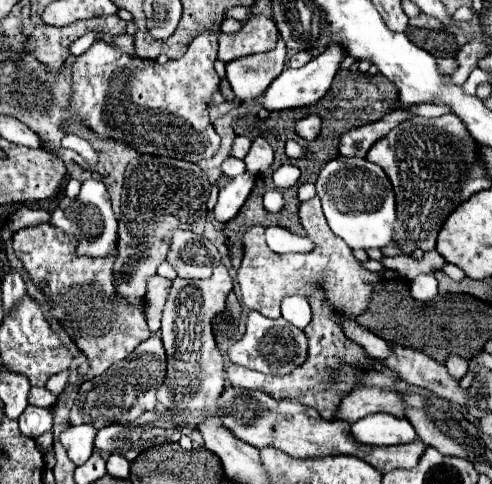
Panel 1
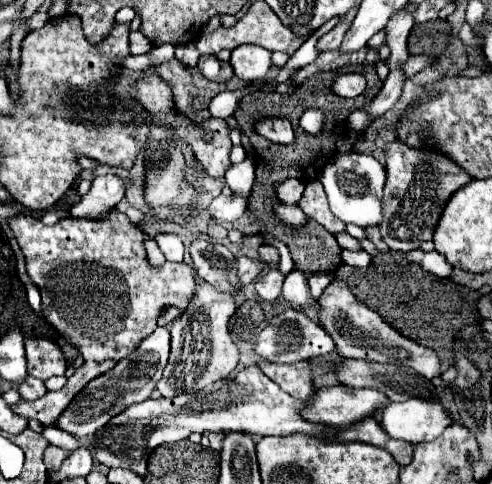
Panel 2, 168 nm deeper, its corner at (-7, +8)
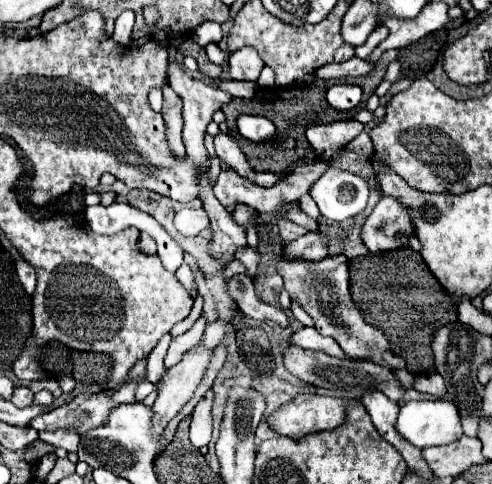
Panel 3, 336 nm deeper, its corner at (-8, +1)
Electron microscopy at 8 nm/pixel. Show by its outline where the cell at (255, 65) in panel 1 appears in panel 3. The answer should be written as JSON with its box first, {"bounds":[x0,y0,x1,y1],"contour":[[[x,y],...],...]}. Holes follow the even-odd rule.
{"bounds":[228,47,264,81],"contour":[[[242,47],[228,55],[228,75],[230,79],[238,81],[256,81],[264,61],[260,59],[258,51],[252,47]]]}

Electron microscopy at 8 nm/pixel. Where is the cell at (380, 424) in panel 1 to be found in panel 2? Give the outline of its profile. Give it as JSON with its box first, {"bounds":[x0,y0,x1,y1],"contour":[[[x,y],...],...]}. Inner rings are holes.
{"bounds":[381,400,453,444],"contour":[[[407,400],[389,404],[381,412],[381,428],[397,440],[421,444],[437,438],[453,422],[451,414],[439,404],[425,404],[425,400]]]}

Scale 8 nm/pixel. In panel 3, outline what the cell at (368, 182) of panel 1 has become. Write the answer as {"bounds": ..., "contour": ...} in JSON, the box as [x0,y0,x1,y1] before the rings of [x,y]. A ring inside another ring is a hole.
{"bounds":[310,165,370,221],"contour":[[[328,165],[310,187],[310,197],[316,201],[320,213],[332,221],[356,217],[366,207],[368,193],[370,187],[362,177],[334,165]]]}

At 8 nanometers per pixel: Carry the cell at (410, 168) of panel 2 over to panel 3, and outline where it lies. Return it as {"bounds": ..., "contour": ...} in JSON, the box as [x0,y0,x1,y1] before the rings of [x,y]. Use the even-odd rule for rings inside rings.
{"bounds":[360,195,414,253],"contour":[[[384,195],[362,225],[360,237],[370,253],[380,253],[402,245],[406,247],[412,233],[414,227],[408,211],[396,199]]]}

